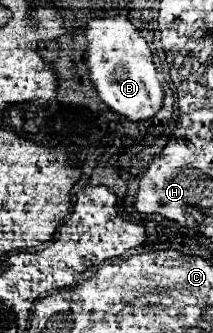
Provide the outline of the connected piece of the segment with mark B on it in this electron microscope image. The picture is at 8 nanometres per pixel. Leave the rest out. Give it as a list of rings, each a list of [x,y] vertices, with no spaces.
[[[125,16],[93,18],[87,22],[85,36],[89,42],[87,64],[91,80],[101,100],[131,122],[151,120],[163,108],[163,88],[157,80],[153,54],[139,30]]]

